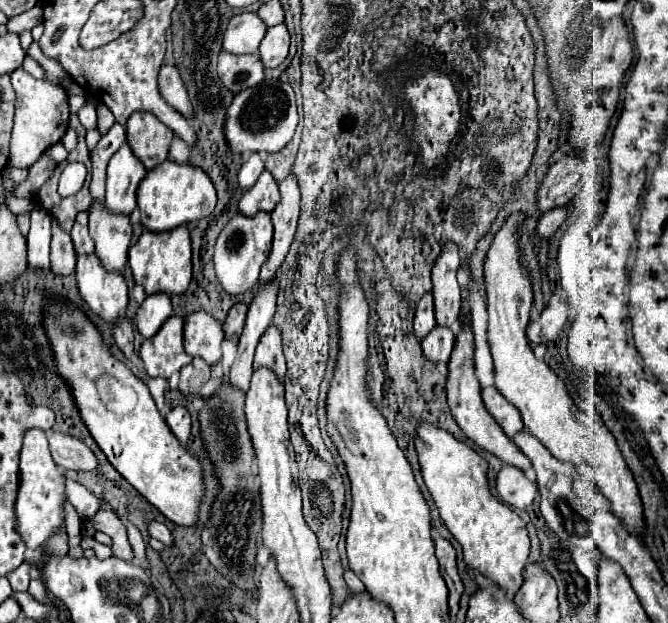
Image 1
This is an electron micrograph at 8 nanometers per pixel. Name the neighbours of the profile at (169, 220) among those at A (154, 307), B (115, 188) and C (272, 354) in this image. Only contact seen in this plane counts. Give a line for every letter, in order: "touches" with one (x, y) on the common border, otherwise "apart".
A: apart
B: touches (137, 189)
C: apart

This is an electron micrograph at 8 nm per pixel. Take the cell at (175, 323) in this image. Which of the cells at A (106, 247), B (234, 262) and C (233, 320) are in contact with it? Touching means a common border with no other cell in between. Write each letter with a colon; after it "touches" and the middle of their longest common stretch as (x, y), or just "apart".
A: apart
B: apart
C: apart

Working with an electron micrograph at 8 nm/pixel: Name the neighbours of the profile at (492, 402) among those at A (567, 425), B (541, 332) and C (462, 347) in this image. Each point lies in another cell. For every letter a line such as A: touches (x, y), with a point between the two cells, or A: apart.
A: touches (512, 404)
B: apart
C: touches (492, 416)

